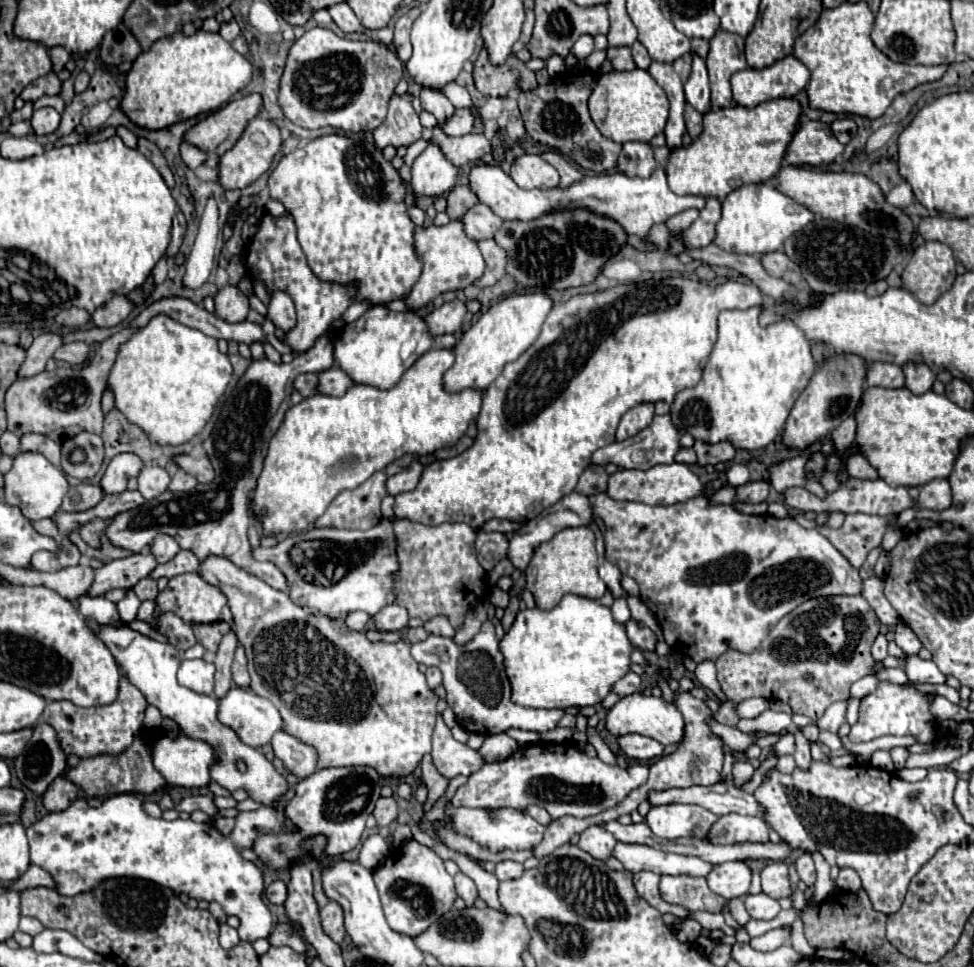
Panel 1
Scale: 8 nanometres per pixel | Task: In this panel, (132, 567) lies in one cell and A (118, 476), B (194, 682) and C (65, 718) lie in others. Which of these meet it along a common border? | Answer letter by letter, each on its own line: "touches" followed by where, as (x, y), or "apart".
A: apart
B: apart
C: apart

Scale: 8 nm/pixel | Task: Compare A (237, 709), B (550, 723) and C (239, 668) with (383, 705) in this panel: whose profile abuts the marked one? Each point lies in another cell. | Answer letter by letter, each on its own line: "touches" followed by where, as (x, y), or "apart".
A: touches (271, 703)
B: touches (413, 657)
C: touches (246, 664)

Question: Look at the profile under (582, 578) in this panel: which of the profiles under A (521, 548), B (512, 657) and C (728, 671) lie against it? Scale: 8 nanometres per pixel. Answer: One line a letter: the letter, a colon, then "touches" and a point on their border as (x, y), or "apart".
A: touches (551, 538)
B: touches (562, 597)
C: apart

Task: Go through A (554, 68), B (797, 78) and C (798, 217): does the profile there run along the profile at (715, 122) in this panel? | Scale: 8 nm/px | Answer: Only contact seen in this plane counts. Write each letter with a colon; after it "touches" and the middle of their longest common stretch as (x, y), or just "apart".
A: apart
B: touches (764, 101)
C: touches (742, 185)

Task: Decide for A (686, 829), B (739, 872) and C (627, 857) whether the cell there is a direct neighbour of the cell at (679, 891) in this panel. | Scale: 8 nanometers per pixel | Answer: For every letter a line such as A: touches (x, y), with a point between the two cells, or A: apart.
A: apart
B: touches (714, 891)
C: touches (684, 873)

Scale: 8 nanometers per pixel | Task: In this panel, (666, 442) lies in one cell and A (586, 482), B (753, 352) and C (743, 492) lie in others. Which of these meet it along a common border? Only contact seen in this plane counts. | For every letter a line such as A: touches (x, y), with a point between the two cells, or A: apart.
A: touches (597, 463)
B: touches (673, 422)
C: apart

